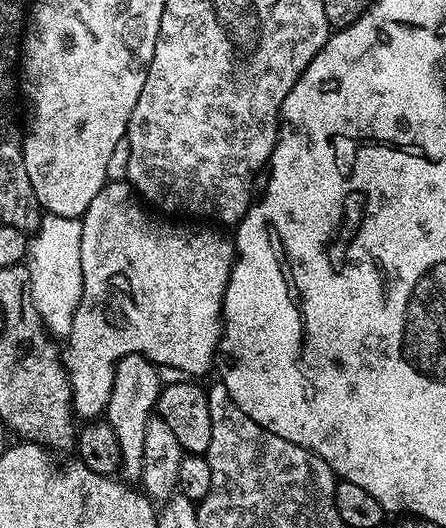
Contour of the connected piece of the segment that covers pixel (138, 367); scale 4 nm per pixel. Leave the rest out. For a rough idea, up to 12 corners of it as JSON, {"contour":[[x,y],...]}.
{"contour":[[147,353],[122,356],[106,420],[122,474],[139,479],[162,381]]}

